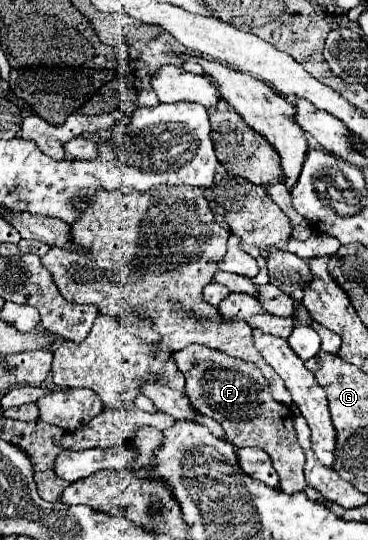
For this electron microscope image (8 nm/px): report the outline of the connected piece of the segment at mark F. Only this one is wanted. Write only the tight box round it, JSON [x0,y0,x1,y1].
[174,345,304,493]

